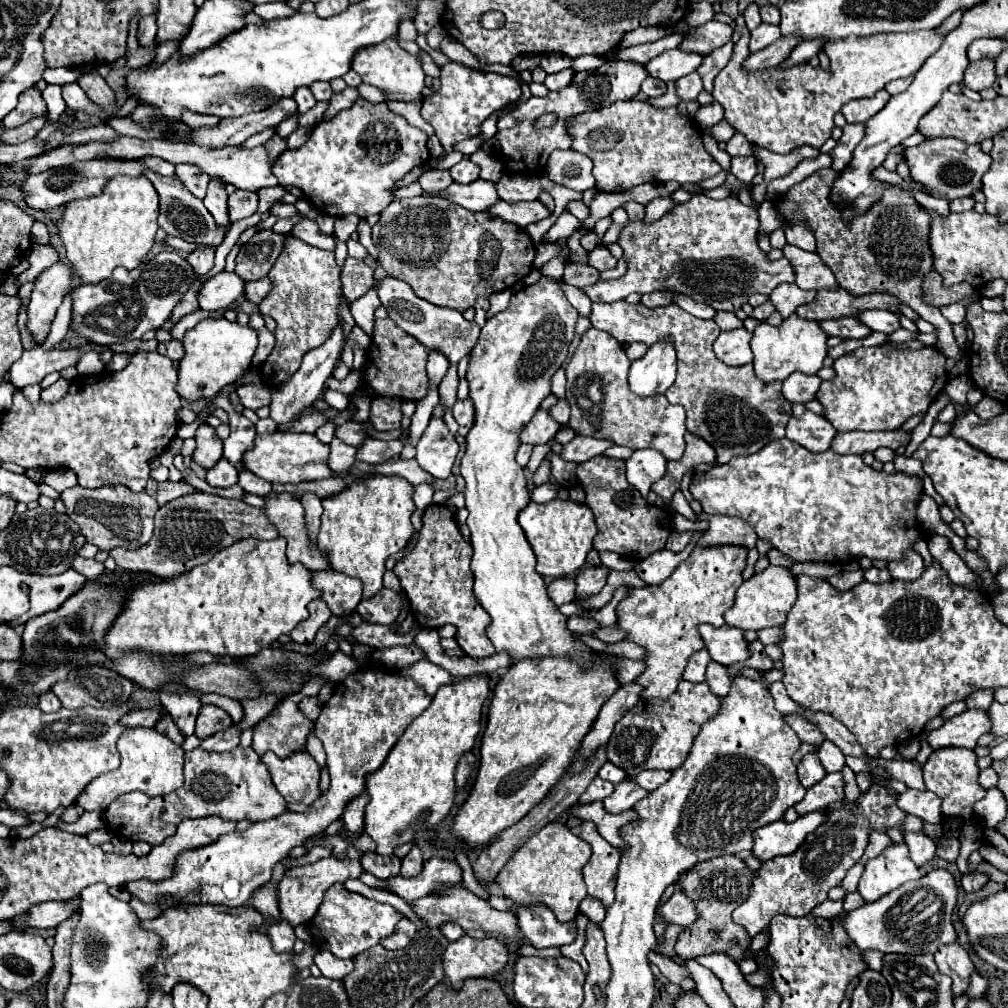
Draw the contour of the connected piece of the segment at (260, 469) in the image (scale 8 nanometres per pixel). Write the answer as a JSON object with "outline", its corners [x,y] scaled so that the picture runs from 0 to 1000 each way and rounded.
{"outline":[[[272,429],[264,433],[254,433],[252,444],[242,452],[244,464],[250,466],[254,472],[266,478],[278,480],[296,480],[296,478],[310,478],[327,474],[329,466],[325,462],[327,454],[327,440],[319,440],[313,431],[304,429]]]}

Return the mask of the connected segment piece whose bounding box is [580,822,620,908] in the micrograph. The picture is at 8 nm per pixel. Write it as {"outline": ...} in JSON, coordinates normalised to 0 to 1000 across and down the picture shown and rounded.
{"outline":[[[577,815],[575,831],[587,839],[587,851],[579,859],[579,875],[583,879],[583,889],[595,893],[603,901],[609,895],[609,877],[615,855],[615,843],[603,837],[591,825],[591,817],[587,815]]]}

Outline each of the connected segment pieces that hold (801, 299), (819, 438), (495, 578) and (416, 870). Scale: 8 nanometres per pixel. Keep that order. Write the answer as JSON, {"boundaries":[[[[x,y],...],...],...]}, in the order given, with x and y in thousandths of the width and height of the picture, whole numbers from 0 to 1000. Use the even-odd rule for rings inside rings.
{"boundaries":[[[[774,282],[766,292],[764,298],[768,300],[770,308],[782,315],[784,312],[788,312],[788,308],[794,302],[802,302],[806,298],[810,298],[810,288],[796,288],[790,282]]],[[[790,401],[786,415],[780,423],[780,435],[796,440],[806,448],[815,448],[823,444],[829,425],[817,415],[804,409],[798,401]]],[[[540,274],[532,282],[520,284],[508,294],[504,308],[484,315],[472,345],[466,349],[462,377],[472,413],[462,433],[456,468],[462,476],[460,494],[466,508],[462,520],[470,544],[470,589],[488,613],[484,633],[492,647],[506,649],[508,659],[520,653],[556,651],[581,661],[591,651],[597,651],[607,657],[613,677],[625,679],[639,665],[639,659],[593,649],[563,625],[563,613],[544,593],[542,579],[532,567],[530,546],[514,520],[516,506],[526,498],[520,464],[512,458],[516,427],[520,427],[536,399],[546,391],[548,373],[563,353],[563,341],[569,335],[573,315],[573,310],[560,294],[560,282],[560,276]]],[[[409,839],[409,843],[405,845],[405,849],[399,851],[397,867],[401,867],[403,871],[407,871],[407,869],[417,867],[417,863],[419,863],[419,847],[417,847],[417,841],[415,839]]]]}

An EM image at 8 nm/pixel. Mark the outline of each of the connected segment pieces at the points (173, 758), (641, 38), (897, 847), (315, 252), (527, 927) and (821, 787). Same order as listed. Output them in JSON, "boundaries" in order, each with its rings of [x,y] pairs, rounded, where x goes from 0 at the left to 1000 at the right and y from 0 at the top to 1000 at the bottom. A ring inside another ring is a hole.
{"boundaries":[[[[131,722],[123,724],[123,728],[117,732],[117,746],[121,752],[121,758],[117,764],[101,768],[93,772],[85,784],[77,790],[75,798],[83,804],[97,804],[103,806],[119,788],[139,784],[147,790],[161,790],[175,786],[183,776],[183,746],[179,740],[175,740],[169,732],[157,728],[153,722]]],[[[631,28],[627,32],[623,32],[619,38],[617,38],[617,46],[631,46],[631,44],[641,44],[641,42],[647,42],[647,40],[653,40],[657,36],[661,36],[663,32],[667,32],[665,28]]],[[[885,837],[873,849],[859,855],[857,867],[851,875],[851,887],[857,895],[867,895],[877,887],[893,881],[901,873],[911,873],[915,867],[903,853],[897,837]]],[[[284,234],[282,250],[270,264],[266,276],[270,278],[270,288],[256,302],[258,312],[270,313],[274,317],[274,341],[264,359],[258,365],[260,379],[266,383],[278,383],[296,365],[302,351],[325,337],[325,331],[335,319],[335,308],[339,302],[339,282],[337,266],[331,258],[329,248],[317,248],[292,234]]],[[[510,897],[510,903],[514,909],[516,923],[530,940],[560,938],[571,931],[569,913],[558,917],[552,911],[552,907],[548,907],[548,903],[544,903],[538,897],[530,897],[530,899]]],[[[827,766],[827,768],[817,770],[806,782],[802,782],[800,790],[796,792],[796,796],[792,796],[792,800],[788,804],[792,806],[792,810],[798,810],[802,806],[817,804],[817,802],[833,796],[835,792],[837,792],[837,774],[835,774],[833,766]]]]}

